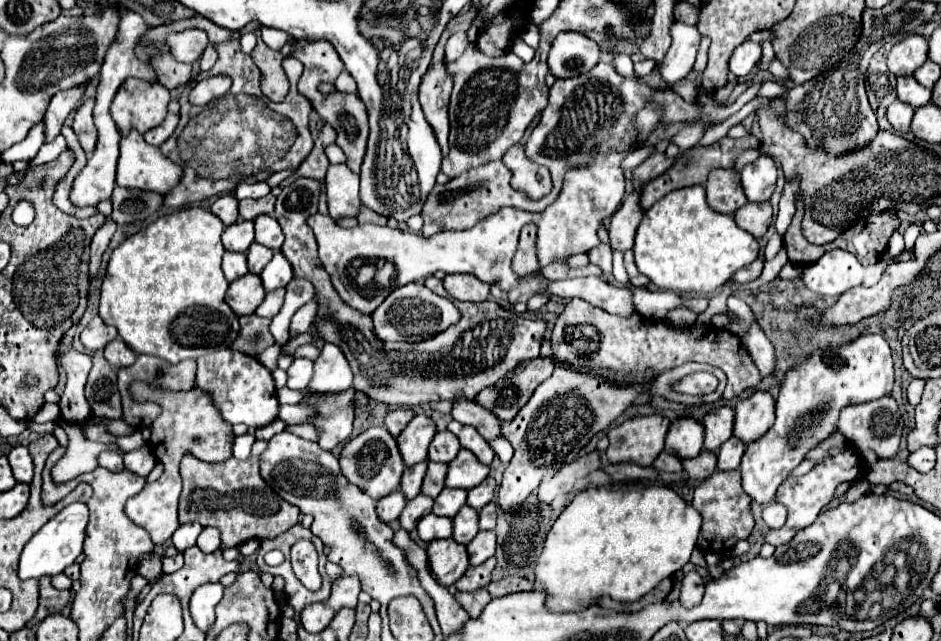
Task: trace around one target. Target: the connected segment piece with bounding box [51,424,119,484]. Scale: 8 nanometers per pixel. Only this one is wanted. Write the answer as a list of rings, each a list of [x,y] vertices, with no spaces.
[[[63,424],[67,436],[69,436],[69,446],[65,456],[53,466],[51,470],[51,478],[55,484],[63,484],[69,482],[73,478],[77,478],[83,472],[95,470],[99,466],[97,458],[101,452],[111,450],[111,452],[119,452],[117,444],[99,444],[99,442],[83,442],[83,434],[81,434],[81,426],[77,424]]]

